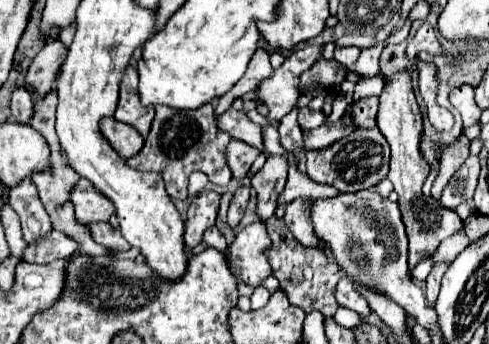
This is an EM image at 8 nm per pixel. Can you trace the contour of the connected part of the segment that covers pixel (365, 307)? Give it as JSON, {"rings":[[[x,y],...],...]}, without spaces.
{"rings":[[[343,276],[343,278],[339,280],[335,296],[337,296],[339,306],[349,308],[349,310],[355,310],[355,312],[357,312],[359,316],[363,316],[363,318],[371,314],[369,304],[365,302],[365,298],[363,298],[363,296],[359,296],[359,294],[353,290],[353,284],[349,282],[349,278],[347,278],[347,276]]]}

